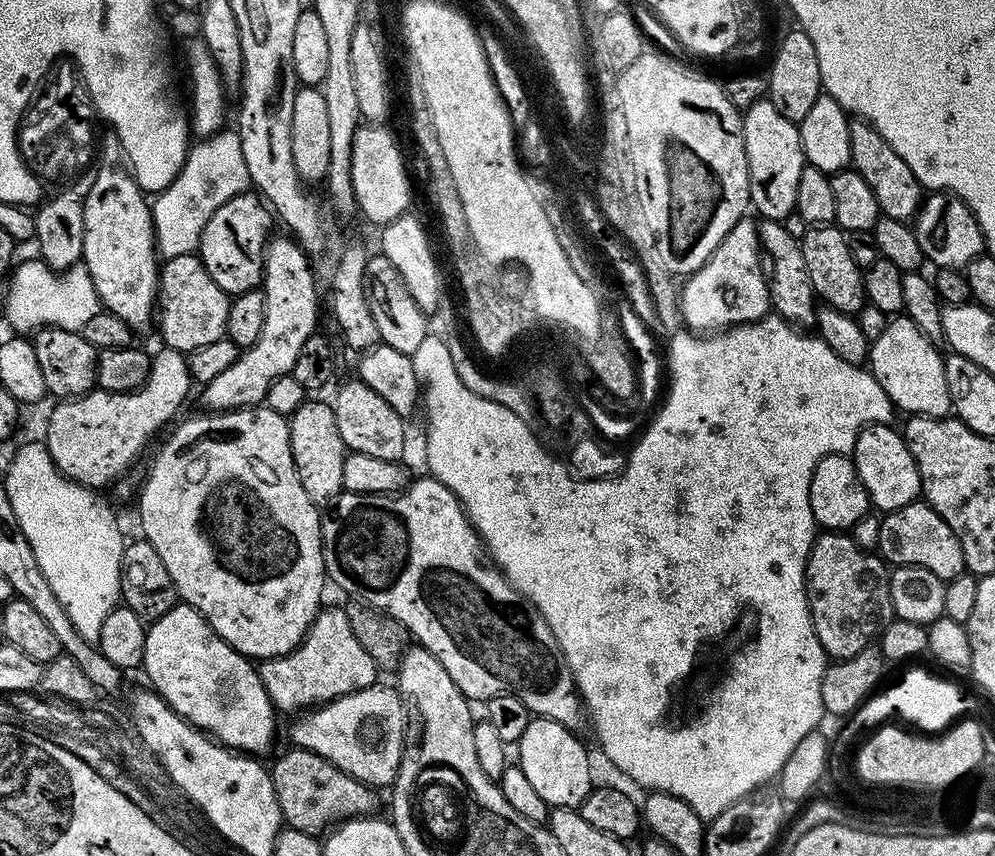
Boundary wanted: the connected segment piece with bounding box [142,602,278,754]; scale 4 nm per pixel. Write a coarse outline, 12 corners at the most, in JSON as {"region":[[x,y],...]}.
{"region":[[189,604],[147,625],[142,672],[183,720],[260,754],[257,665]]}

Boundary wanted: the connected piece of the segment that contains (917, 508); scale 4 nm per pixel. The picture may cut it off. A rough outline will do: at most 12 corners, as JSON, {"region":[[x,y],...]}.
{"region":[[927,502],[880,522],[889,565],[930,570],[942,581],[964,571],[962,546]]}

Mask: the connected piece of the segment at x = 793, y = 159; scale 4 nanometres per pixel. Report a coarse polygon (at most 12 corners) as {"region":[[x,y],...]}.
{"region":[[772,101],[743,113],[748,198],[764,220],[796,211],[806,163],[797,121]]}

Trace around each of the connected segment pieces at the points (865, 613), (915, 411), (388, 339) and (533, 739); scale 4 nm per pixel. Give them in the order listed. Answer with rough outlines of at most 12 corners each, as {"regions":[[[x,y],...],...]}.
{"regions":[[[840,530],[804,571],[825,657],[849,660],[894,618],[890,568]],[[904,314],[871,341],[872,376],[904,414],[952,412],[945,357]],[[364,262],[364,297],[380,343],[411,356],[430,335],[398,266]],[[545,716],[518,741],[522,774],[552,808],[592,793],[581,737]]]}

